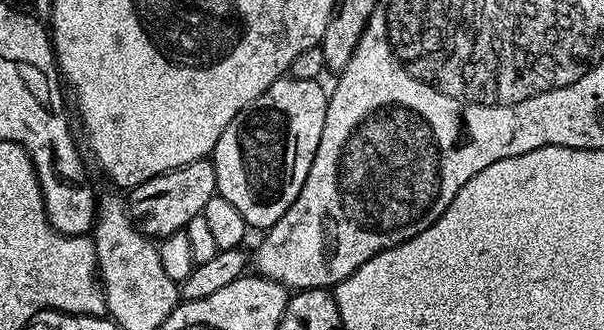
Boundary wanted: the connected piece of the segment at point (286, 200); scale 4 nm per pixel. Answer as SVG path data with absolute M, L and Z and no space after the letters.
M289 75L281 77L264 95L260 95L228 127L224 127L224 135L216 143L212 154L216 183L218 184L217 196L228 199L240 215L244 215L247 226L251 230L265 231L271 229L296 203L296 195L300 195L300 187L304 187L304 179L308 179L308 171L312 167L312 159L316 155L316 147L320 147L320 135L324 135L324 115L328 100L327 90L322 90L321 80L309 81L296 79Z

